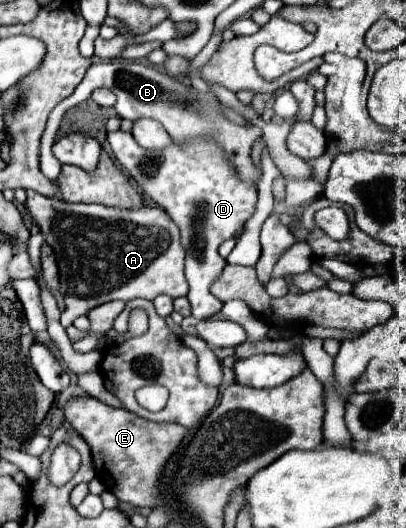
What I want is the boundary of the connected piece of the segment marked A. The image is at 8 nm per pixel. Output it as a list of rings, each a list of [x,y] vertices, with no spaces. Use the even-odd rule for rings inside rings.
[[[27,190],[27,210],[37,222],[45,242],[53,248],[57,256],[61,294],[65,298],[67,310],[61,314],[61,326],[67,328],[77,316],[87,314],[91,308],[105,304],[109,300],[129,302],[133,298],[153,300],[159,294],[171,298],[187,296],[187,280],[183,274],[183,250],[179,242],[177,226],[167,218],[167,214],[157,206],[141,208],[113,208],[103,204],[71,204],[65,200],[43,196],[35,190]]]

